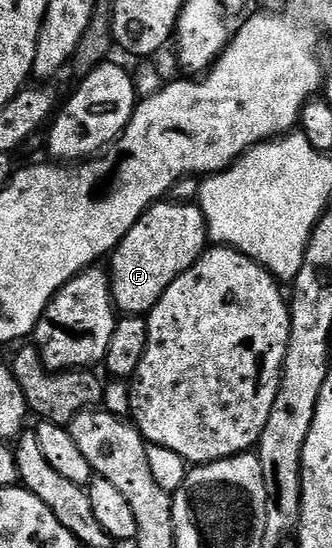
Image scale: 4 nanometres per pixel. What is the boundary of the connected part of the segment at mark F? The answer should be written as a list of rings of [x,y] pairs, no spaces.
[[[172,201],[154,203],[111,255],[113,302],[118,312],[129,317],[148,316],[166,289],[206,250],[207,232],[200,206]]]

